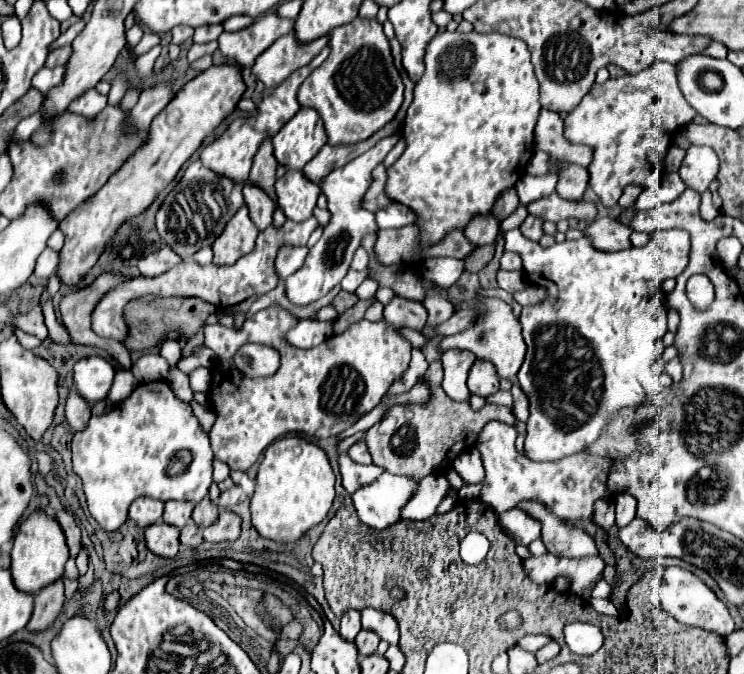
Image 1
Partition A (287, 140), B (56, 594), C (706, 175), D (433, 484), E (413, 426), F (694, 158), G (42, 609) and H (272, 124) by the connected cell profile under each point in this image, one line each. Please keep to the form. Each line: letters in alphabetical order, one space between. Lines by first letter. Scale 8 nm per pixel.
A
B G
C F
D
E
H

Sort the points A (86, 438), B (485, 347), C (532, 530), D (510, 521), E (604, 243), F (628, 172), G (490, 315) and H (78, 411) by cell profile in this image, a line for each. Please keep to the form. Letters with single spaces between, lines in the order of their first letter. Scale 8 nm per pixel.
A
B G
C D
E
F
H

